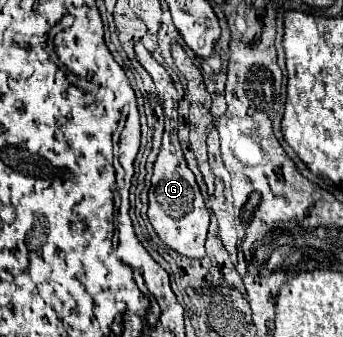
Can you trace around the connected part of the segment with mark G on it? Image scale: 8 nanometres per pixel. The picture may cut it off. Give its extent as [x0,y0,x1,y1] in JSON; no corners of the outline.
[134,42,210,258]

